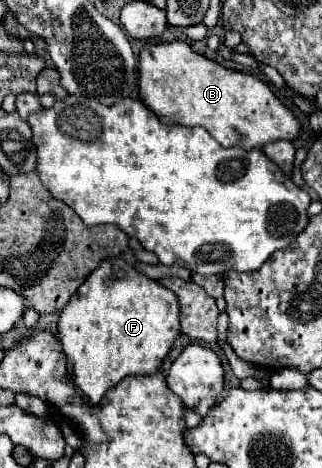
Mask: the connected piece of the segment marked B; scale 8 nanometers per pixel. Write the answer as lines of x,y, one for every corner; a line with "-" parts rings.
173,40
173,42
147,42
141,48
139,56
139,100
149,106
163,122
177,122
183,126
201,126
205,128
221,146
241,144
245,138
245,148
261,148
267,142
287,138
293,140
299,132
299,122
293,112
269,90
269,86
245,72
223,68
221,64
205,58
203,54
195,52
187,42

